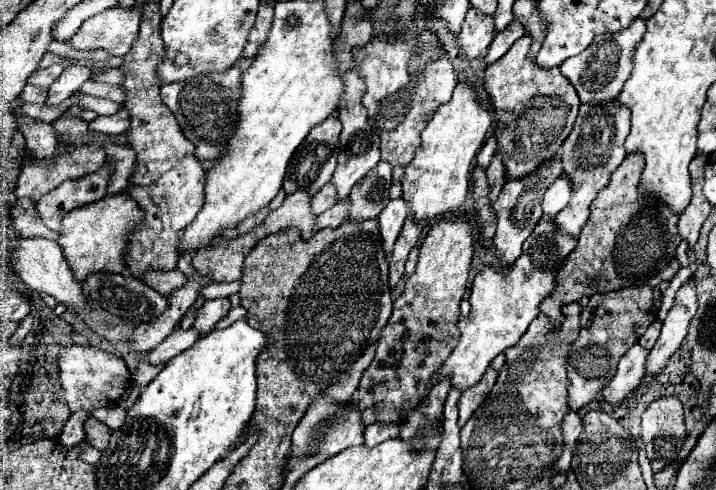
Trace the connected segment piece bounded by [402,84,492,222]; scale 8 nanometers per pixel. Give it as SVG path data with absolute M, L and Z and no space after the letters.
M458 84L450 102L442 104L428 126L422 130L422 142L414 160L404 168L402 198L408 202L414 222L432 222L456 212L468 194L470 166L482 148L484 136L492 124L492 114L480 106L468 84Z

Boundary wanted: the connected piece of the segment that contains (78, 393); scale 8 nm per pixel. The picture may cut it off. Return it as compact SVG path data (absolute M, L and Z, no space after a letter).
M64 346L58 352L58 374L60 374L60 382L66 394L66 406L70 408L70 412L76 410L94 410L94 408L104 408L108 404L114 404L120 400L120 396L124 394L126 388L126 380L130 378L128 366L124 364L122 358L104 352L100 348L92 348L92 346Z

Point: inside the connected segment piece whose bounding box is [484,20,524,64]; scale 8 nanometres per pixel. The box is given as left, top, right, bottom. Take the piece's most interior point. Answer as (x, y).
(502, 41)

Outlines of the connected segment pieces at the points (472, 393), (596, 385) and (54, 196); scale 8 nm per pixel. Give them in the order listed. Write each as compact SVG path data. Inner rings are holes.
M488 368L488 372L484 374L484 378L480 380L480 384L476 384L474 388L468 388L468 390L464 390L462 394L460 394L460 398L458 398L458 410L460 410L460 418L458 418L458 426L462 428L468 420L470 420L470 416L476 412L476 408L482 404L482 400L484 400L484 396L492 390L492 386L494 386L494 382L496 382L496 372L492 370L492 368Z
M632 286L616 292L594 294L580 316L580 334L574 340L568 354L568 406L570 410L580 410L582 406L594 402L616 374L616 364L628 352L632 344L648 330L656 320L662 304L660 288L650 286Z
M104 164L98 172L80 178L80 182L62 182L58 188L42 196L36 204L42 222L48 228L60 232L60 222L66 212L104 198L110 174L112 170L108 168L108 164Z

